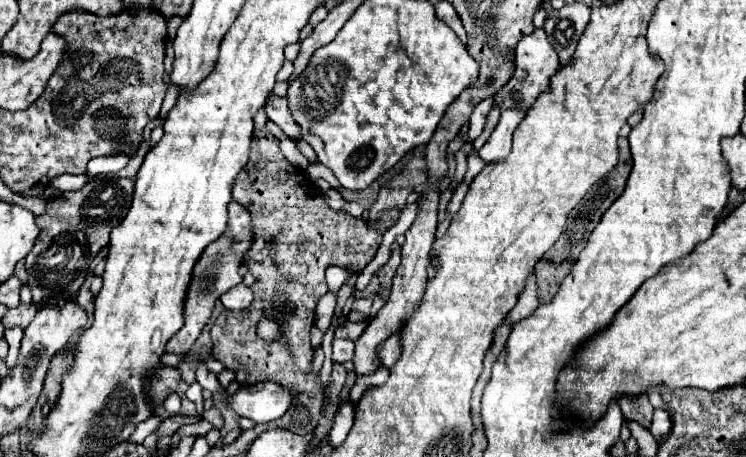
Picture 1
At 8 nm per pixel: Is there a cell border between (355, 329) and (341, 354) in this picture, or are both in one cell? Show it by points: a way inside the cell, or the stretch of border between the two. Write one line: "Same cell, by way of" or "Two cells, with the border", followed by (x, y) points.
Two cells, with the border (336, 338), (345, 338), (355, 341)

